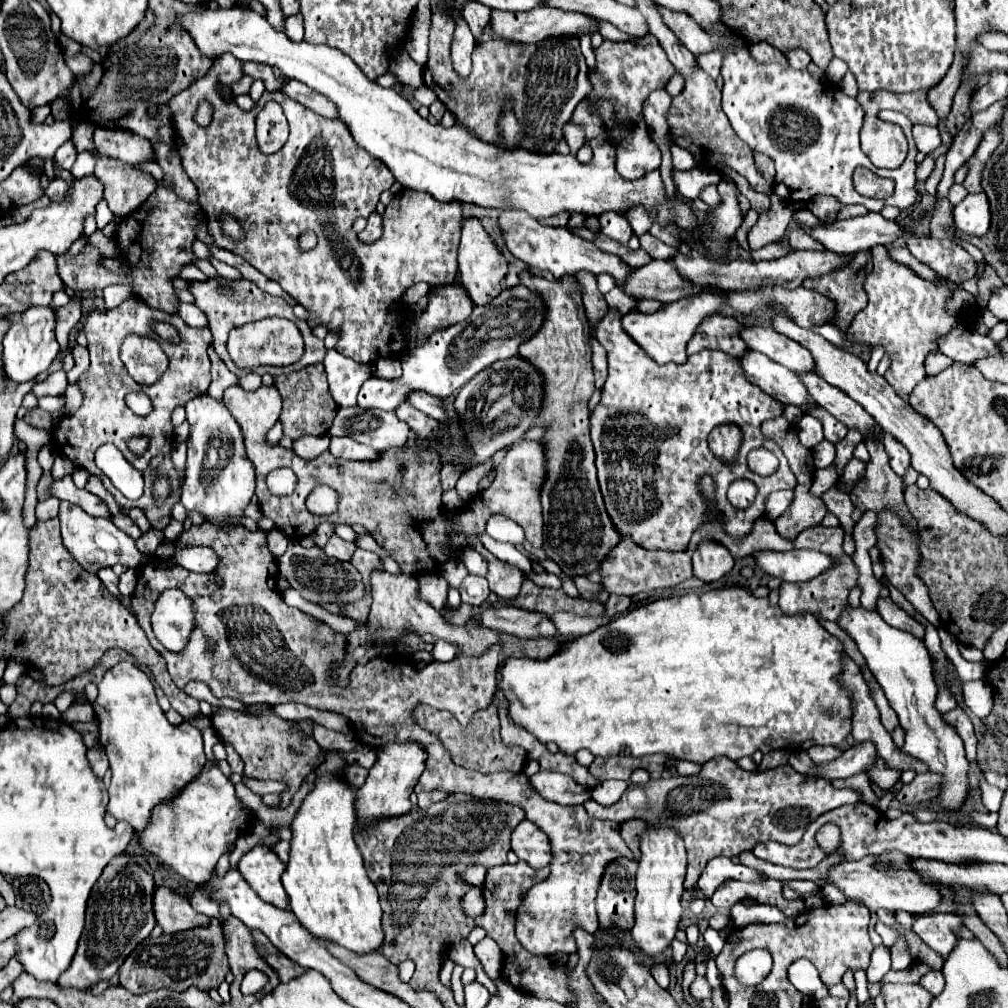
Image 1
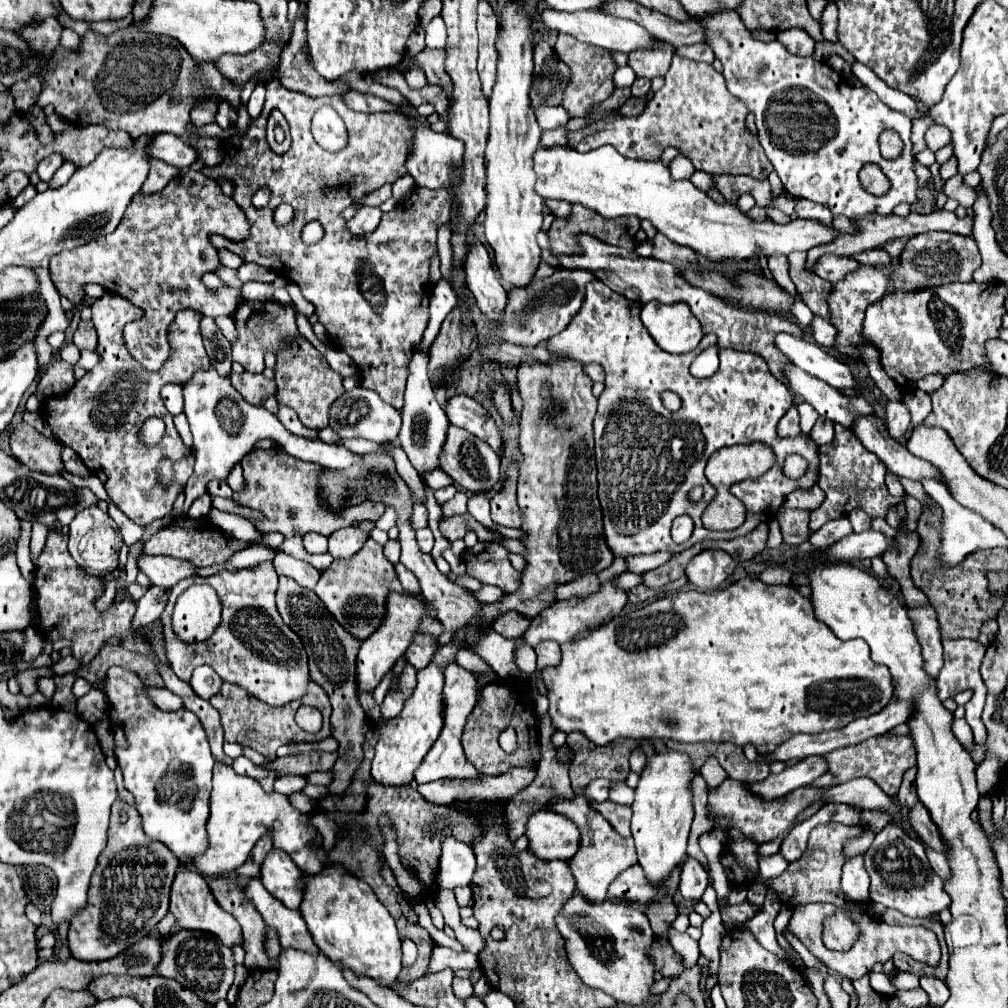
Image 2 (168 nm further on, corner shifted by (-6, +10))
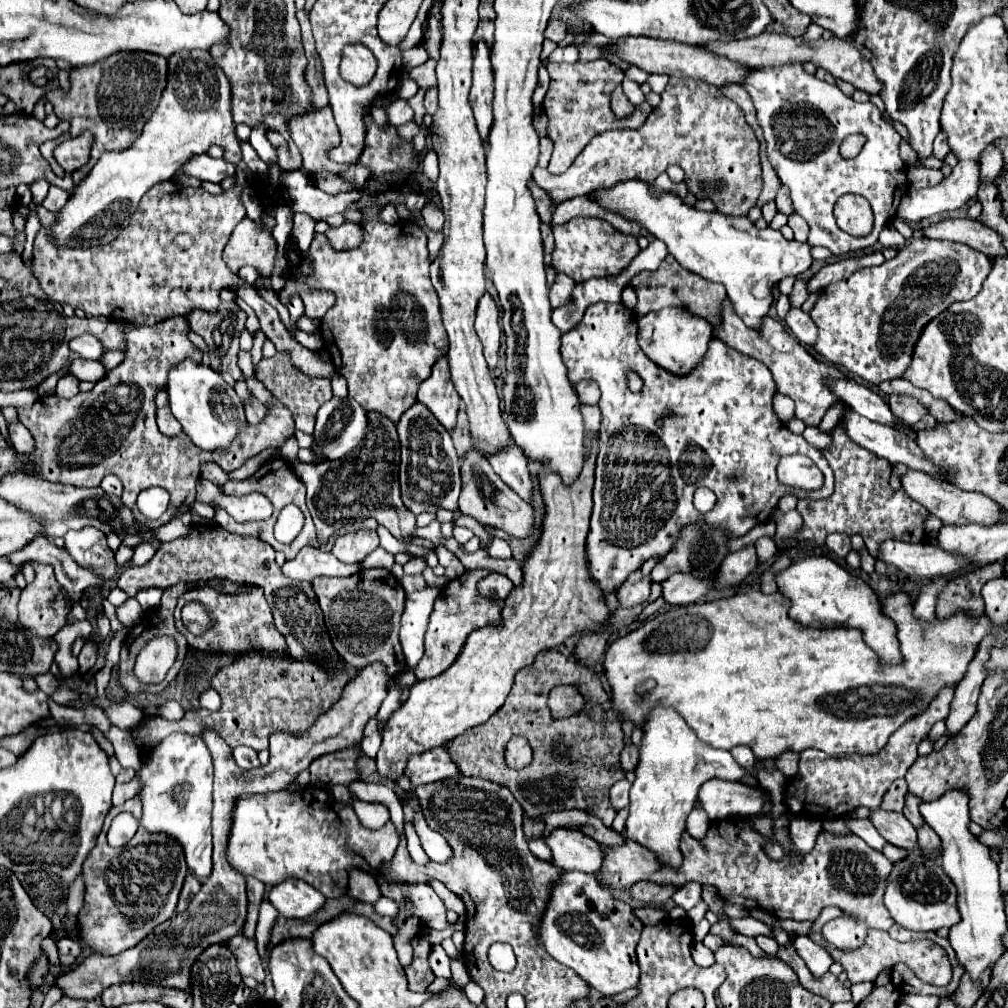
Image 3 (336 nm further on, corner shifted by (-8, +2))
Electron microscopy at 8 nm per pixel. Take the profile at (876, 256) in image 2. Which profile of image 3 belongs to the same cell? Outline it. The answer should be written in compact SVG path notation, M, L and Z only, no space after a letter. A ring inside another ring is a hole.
M874 251L870 255L862 255L862 257L848 257L848 259L840 259L836 263L828 264L816 273L808 283L809 293L820 291L840 279L850 277L850 273L858 271L858 269L866 269L866 267L874 267L874 265L882 265L886 259L880 251Z

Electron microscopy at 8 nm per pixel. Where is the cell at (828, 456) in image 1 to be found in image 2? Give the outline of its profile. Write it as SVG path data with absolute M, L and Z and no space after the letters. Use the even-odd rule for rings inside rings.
M818 417L816 425L810 431L810 437L818 443L818 445L828 445L834 439L834 423L826 417Z

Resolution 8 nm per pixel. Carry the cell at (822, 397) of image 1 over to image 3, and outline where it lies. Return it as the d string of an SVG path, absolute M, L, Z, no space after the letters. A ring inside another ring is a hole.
M908 469L904 475L900 475L902 489L918 503L922 503L932 515L940 517L944 525L964 525L964 523L982 523L982 525L994 525L1000 521L1000 509L998 503L988 499L982 493L970 493L962 491L956 485L948 481L934 481L934 477L926 477L914 469Z

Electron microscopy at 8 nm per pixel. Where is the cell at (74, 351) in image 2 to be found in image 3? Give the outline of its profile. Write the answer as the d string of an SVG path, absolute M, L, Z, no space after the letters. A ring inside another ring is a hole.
M74 359L70 361L70 373L80 379L80 381L100 381L106 375L106 369L98 361L84 361L84 359Z

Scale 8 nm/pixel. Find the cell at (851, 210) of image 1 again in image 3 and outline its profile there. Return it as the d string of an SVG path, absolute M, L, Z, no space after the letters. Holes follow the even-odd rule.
M944 219L930 227L924 227L922 235L930 239L948 239L966 243L968 247L982 251L988 257L1006 255L1006 249L1002 247L1002 237L994 229L974 219Z

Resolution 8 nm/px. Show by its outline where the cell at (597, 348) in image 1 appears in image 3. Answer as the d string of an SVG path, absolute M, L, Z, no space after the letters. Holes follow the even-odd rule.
M580 381L576 385L576 391L580 397L580 403L586 403L586 405L596 405L600 399L600 389L598 385L594 385L594 381Z

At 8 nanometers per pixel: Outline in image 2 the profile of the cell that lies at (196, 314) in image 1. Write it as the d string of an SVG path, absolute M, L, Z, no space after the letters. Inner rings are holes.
M218 317L218 319L216 319L216 325L222 329L222 333L228 337L228 341L230 341L230 343L234 343L234 341L236 341L238 331L236 331L234 321L232 321L230 317Z

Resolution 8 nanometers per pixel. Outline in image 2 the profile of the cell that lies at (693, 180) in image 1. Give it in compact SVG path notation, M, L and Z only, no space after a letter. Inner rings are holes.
M678 155L670 163L670 173L676 179L690 179L690 175L694 173L694 165L692 165L692 161L688 161L688 157Z

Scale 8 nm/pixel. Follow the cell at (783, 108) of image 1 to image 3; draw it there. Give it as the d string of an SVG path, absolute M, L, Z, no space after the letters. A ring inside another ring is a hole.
M802 65L756 67L746 75L742 87L756 107L756 119L768 145L768 161L782 185L790 189L794 211L810 225L808 243L824 245L834 255L872 247L878 241L878 233L896 217L900 199L908 191L906 165L900 157L900 133L882 119L872 101L854 101L836 85L806 73ZM848 135L866 137L862 151L852 159L840 155L840 145ZM846 193L862 195L870 201L874 211L874 229L870 235L854 237L836 225L834 203Z

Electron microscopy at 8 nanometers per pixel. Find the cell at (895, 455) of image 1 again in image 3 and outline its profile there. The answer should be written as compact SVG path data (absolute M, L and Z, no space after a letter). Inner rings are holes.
M890 395L888 405L904 427L912 427L926 415L924 405L912 397L906 397L906 395Z

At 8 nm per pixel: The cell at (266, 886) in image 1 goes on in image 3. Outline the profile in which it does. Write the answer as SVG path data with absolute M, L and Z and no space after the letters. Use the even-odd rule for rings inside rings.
M286 879L272 887L270 903L282 917L308 917L322 907L326 897L302 879Z

